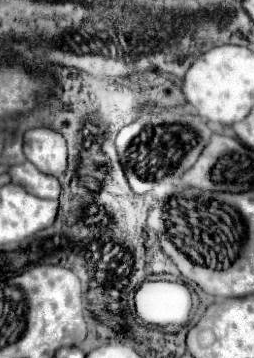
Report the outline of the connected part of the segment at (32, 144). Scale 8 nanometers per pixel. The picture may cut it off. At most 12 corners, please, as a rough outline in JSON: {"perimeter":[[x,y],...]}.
{"perimeter":[[53,129],[23,135],[25,157],[49,175],[67,169],[67,145]]}

